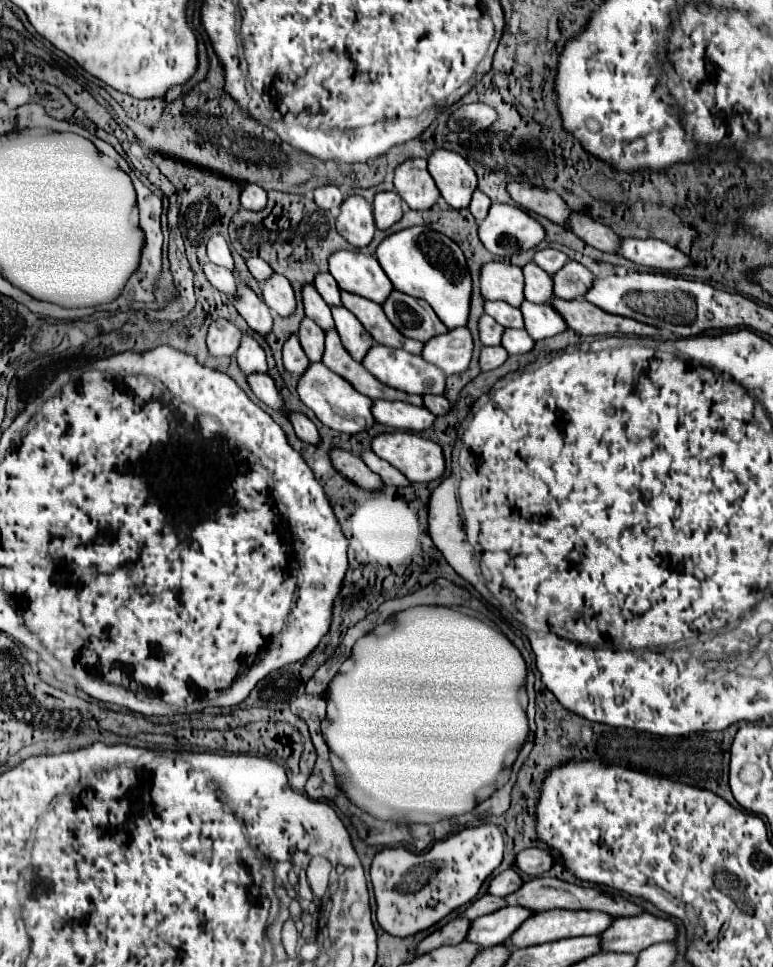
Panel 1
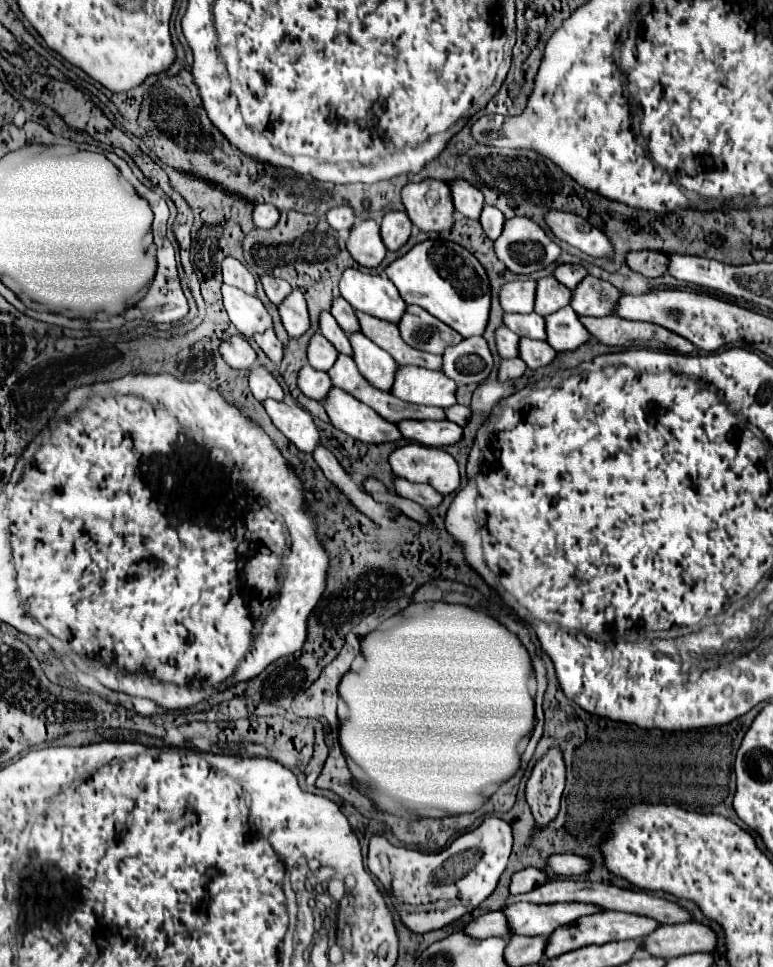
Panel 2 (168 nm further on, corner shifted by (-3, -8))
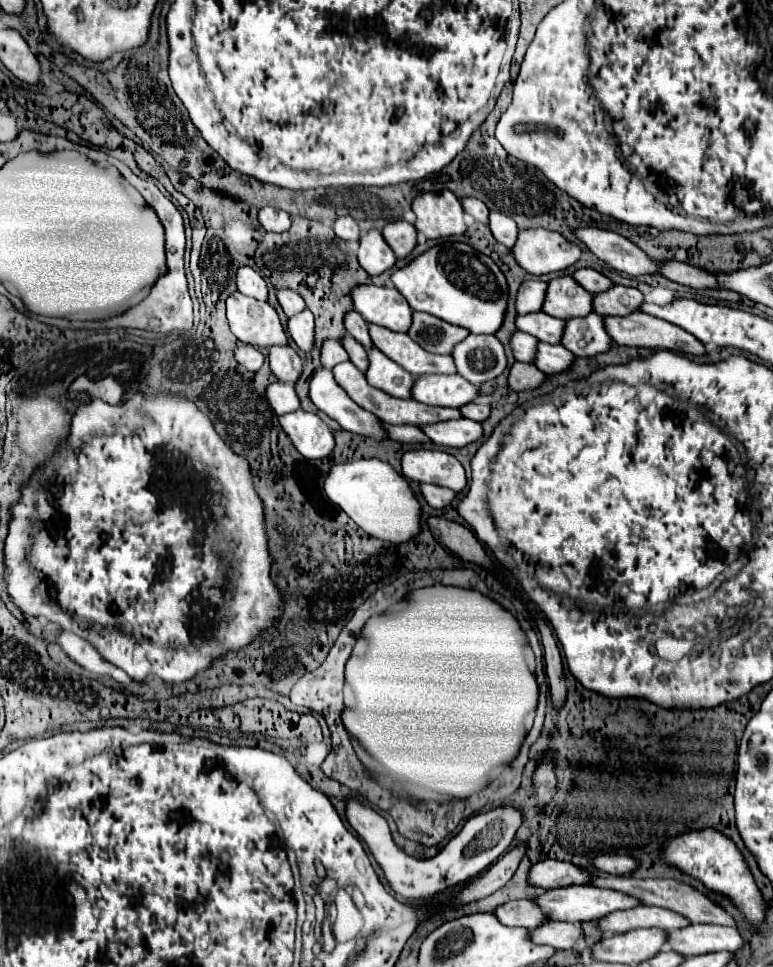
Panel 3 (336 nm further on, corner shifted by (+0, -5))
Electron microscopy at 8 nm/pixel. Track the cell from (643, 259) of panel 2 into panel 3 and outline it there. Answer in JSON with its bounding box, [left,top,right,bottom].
[659,262,721,290]

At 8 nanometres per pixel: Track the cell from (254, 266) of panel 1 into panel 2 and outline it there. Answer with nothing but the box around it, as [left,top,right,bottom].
[260,275,292,305]

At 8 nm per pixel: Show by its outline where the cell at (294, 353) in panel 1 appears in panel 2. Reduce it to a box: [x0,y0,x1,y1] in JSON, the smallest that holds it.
[298,365,332,401]

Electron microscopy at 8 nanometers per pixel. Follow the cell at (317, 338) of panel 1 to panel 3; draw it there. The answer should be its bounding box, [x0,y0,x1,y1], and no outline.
[321,340,349,368]

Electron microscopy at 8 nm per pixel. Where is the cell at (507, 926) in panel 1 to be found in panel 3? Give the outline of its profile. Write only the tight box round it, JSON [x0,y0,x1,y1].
[535,886,641,922]

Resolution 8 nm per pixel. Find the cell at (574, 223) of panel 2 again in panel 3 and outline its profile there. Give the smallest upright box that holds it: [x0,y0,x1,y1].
[575,228,659,276]

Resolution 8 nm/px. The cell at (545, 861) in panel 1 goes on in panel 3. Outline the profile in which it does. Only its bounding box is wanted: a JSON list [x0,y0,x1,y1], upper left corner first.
[593,854,639,876]

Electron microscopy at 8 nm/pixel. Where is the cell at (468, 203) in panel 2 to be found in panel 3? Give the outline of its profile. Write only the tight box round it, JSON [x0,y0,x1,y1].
[461,198,489,224]

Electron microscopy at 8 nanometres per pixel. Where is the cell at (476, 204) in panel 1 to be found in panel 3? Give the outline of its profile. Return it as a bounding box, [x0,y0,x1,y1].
[489,212,519,248]

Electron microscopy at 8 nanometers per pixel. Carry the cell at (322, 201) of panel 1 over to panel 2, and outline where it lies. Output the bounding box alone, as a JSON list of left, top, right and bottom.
[326,205,354,229]

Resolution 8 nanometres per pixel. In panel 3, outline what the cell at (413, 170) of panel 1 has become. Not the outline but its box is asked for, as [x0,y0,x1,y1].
[413,190,467,238]

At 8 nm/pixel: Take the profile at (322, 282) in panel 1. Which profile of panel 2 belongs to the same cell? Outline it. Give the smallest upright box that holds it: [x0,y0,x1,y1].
[330,297,360,333]

